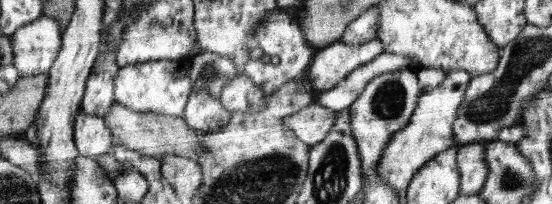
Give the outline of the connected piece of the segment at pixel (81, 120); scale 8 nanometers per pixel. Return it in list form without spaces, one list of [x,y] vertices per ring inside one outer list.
[[[82,110],[75,120],[74,139],[80,154],[94,159],[109,151],[114,136],[103,117],[90,116]]]

